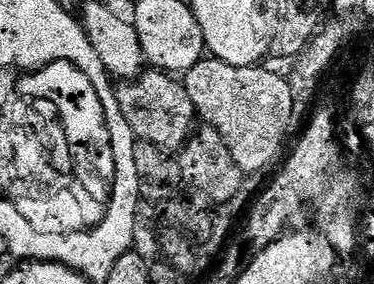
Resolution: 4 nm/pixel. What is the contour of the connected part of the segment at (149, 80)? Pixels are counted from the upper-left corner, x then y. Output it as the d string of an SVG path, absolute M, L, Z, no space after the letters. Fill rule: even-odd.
M145 71L136 79L126 80L116 86L123 119L131 123L137 141L155 143L160 149L177 151L194 132L195 110L184 84L176 76L160 71Z

